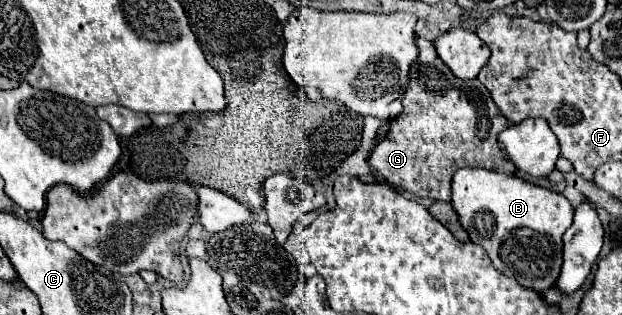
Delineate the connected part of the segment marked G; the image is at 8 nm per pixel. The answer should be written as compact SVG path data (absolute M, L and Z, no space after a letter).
M418 37L420 57L416 65L412 65L410 83L404 95L404 111L390 121L390 131L382 143L378 143L370 155L370 165L396 189L408 191L416 197L430 197L434 201L452 201L452 175L462 167L484 167L500 173L512 175L516 167L504 157L498 135L508 127L508 119L494 105L488 89L480 85L478 79L458 79L446 65L442 65L436 55L434 43Z

